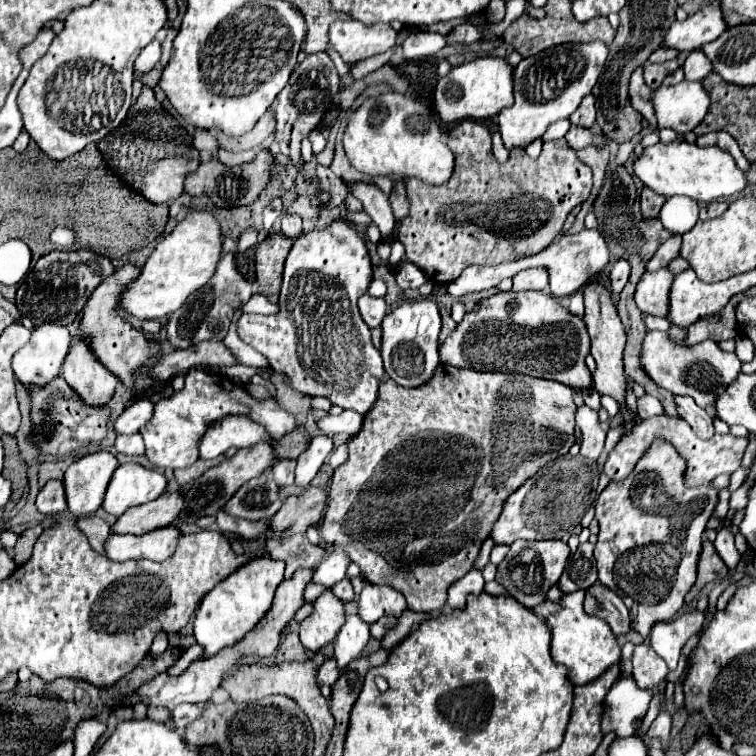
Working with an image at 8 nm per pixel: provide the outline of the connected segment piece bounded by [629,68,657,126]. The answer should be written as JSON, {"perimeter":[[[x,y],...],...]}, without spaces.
{"perimeter":[[[637,68],[631,76],[631,84],[629,84],[629,96],[631,96],[631,104],[637,112],[641,112],[641,116],[649,122],[650,125],[657,124],[655,112],[653,112],[653,104],[651,104],[651,96],[653,96],[653,88],[649,88],[643,82],[643,68]]]}

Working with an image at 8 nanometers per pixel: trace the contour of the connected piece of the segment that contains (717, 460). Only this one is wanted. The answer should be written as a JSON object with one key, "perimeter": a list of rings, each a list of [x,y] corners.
{"perimeter":[[[661,414],[661,416],[653,416],[647,420],[639,420],[637,426],[633,426],[633,430],[629,434],[625,434],[617,446],[609,452],[605,464],[603,464],[603,474],[609,476],[609,480],[625,480],[637,466],[637,462],[647,454],[647,450],[651,448],[651,444],[661,438],[669,444],[675,446],[675,450],[685,458],[687,462],[687,470],[685,470],[685,480],[689,484],[697,484],[697,482],[711,482],[713,478],[717,478],[719,474],[731,474],[739,468],[743,452],[747,448],[747,438],[739,438],[733,434],[715,434],[709,440],[701,440],[693,434],[693,430],[689,430],[687,422],[679,416],[669,416],[669,414]]]}

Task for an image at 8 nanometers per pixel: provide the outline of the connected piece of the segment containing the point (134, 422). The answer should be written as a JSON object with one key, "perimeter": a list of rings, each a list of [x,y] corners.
{"perimeter":[[[143,396],[125,408],[125,412],[115,420],[113,428],[119,434],[137,434],[149,422],[151,416],[153,416],[153,402]]]}

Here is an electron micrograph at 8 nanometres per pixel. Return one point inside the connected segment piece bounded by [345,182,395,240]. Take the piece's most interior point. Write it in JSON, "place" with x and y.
{"place":[375,202]}

